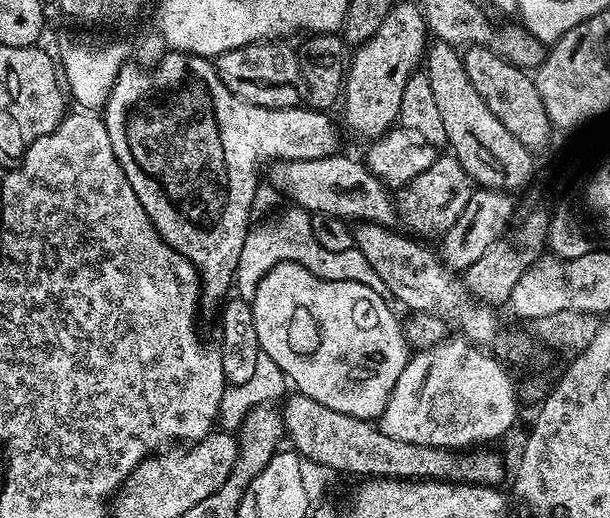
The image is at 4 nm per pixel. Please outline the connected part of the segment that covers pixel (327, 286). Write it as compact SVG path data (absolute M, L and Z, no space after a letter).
M275 261L273 265L274 267L259 282L257 279L254 296L250 302L252 320L256 320L256 337L260 339L262 352L275 361L297 393L316 400L316 404L324 404L324 408L332 408L332 412L344 412L344 416L356 416L367 420L381 419L384 408L392 396L392 388L396 388L396 380L400 380L400 372L404 372L406 363L412 357L403 323L400 318L398 322L397 316L394 315L395 307L379 291L368 288L368 284L356 284L352 280L324 280L312 273L309 266L301 266L298 262Z

